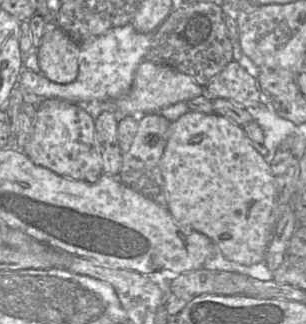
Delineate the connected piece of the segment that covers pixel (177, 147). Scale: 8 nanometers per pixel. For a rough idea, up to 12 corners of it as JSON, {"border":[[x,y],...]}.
{"border":[[188,111],[160,167],[166,208],[228,261],[264,262],[270,164],[241,125]]}

